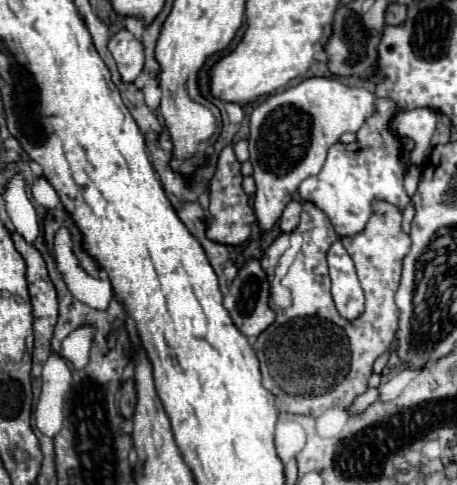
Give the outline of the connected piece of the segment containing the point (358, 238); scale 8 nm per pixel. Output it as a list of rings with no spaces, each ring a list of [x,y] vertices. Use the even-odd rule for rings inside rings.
[[[376,201],[374,215],[368,221],[366,229],[354,237],[340,239],[334,233],[332,223],[328,221],[328,217],[322,209],[318,209],[314,203],[302,205],[300,225],[290,233],[290,247],[287,249],[287,251],[295,250],[296,256],[290,263],[283,261],[284,255],[281,257],[271,283],[271,300],[278,306],[276,321],[266,331],[262,331],[252,345],[256,351],[256,357],[260,361],[264,387],[278,399],[278,405],[276,405],[278,411],[320,417],[330,407],[348,407],[358,395],[362,395],[368,389],[368,379],[372,375],[372,363],[382,353],[388,351],[388,347],[394,341],[394,333],[396,333],[396,325],[398,325],[398,307],[394,303],[394,293],[396,293],[398,281],[400,281],[402,259],[404,259],[406,251],[410,249],[410,237],[406,233],[402,233],[400,223],[402,223],[402,213],[394,205]],[[336,239],[340,239],[344,243],[344,249],[352,257],[352,261],[356,265],[356,273],[358,273],[362,289],[364,289],[364,297],[366,297],[366,309],[360,315],[360,319],[354,319],[354,321],[340,317],[340,313],[334,307],[332,295],[330,295],[326,253]],[[274,281],[280,282],[284,294],[275,294]]]

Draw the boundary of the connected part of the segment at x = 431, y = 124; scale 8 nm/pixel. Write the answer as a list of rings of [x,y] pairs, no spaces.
[[[410,109],[398,111],[392,119],[392,129],[400,137],[414,139],[416,147],[410,153],[410,162],[416,166],[423,165],[432,151],[432,135],[436,129],[436,113],[432,109]]]

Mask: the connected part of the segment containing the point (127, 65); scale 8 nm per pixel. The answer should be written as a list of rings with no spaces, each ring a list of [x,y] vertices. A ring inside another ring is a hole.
[[[128,29],[118,31],[110,39],[108,49],[110,49],[110,53],[112,53],[112,57],[114,57],[116,65],[118,65],[122,81],[130,83],[130,81],[134,81],[142,73],[142,67],[144,67],[144,47]]]

